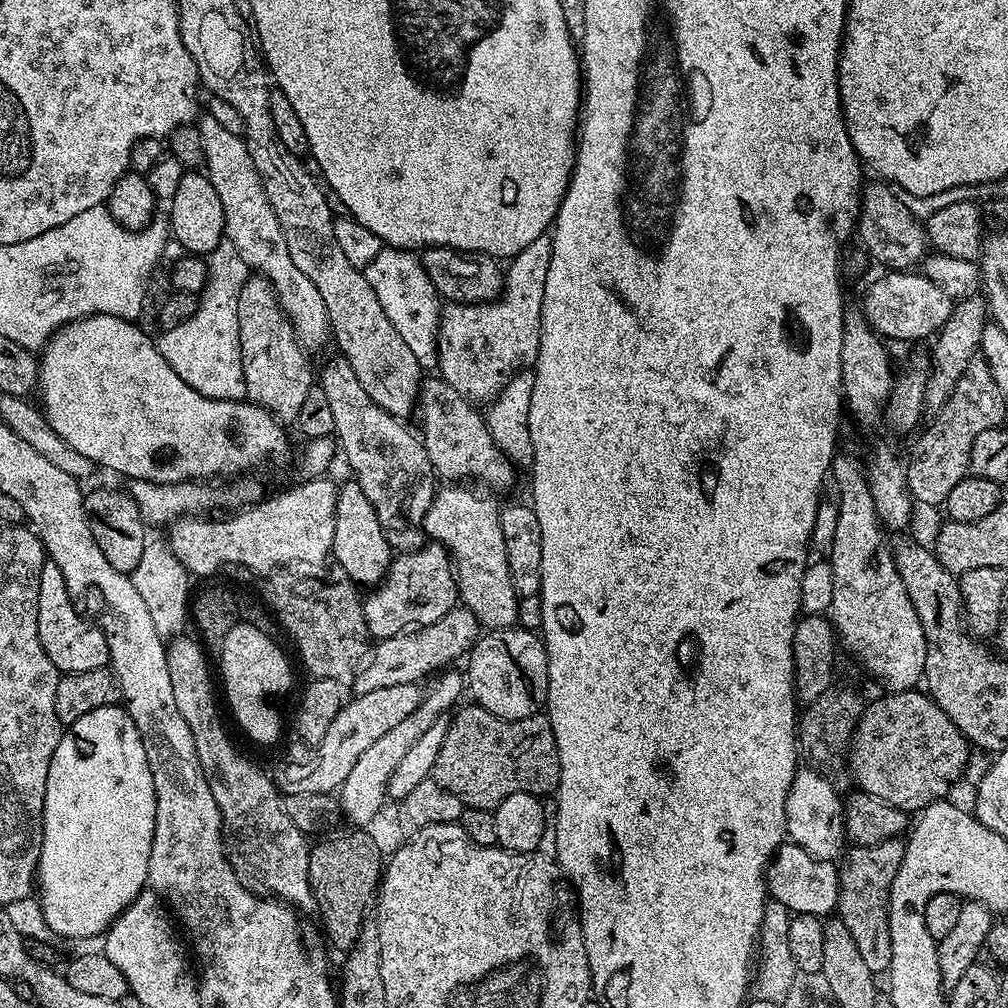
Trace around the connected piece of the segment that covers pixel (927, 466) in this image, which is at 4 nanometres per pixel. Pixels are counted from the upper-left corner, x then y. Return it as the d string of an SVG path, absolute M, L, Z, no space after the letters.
M973 362L958 378L958 382L952 391L952 397L935 413L936 421L925 430L916 444L916 453L912 456L912 464L907 465L908 489L912 491L913 501L924 504L943 505L947 501L950 490L958 486L958 482L969 475L968 463L970 462L970 450L974 446L974 438L982 434L982 430L993 427L1004 416L1004 404L1006 397L1000 393L998 386L992 377L992 369L983 362Z

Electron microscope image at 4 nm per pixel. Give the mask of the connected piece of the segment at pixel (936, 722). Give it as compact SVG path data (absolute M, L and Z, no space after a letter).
M924 690L907 692L889 691L888 696L876 700L865 707L856 724L856 733L848 749L847 767L850 776L856 779L855 787L862 792L876 794L886 802L907 814L916 814L928 807L934 800L943 800L948 791L960 780L964 767L968 764L970 741L960 733L958 726L949 718L936 701Z

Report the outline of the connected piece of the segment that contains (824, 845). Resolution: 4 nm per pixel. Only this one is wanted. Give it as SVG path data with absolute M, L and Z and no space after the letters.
M801 767L786 798L786 836L791 843L802 846L814 858L819 860L841 859L845 851L846 835L842 796L836 793L837 785L825 778L815 767Z

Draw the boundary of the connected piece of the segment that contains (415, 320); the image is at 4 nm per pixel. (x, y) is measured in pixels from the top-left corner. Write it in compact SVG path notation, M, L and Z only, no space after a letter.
M381 247L374 261L364 269L367 281L376 292L382 310L400 333L406 345L421 362L435 357L438 350L442 300L436 287L430 282L423 263L403 249Z

